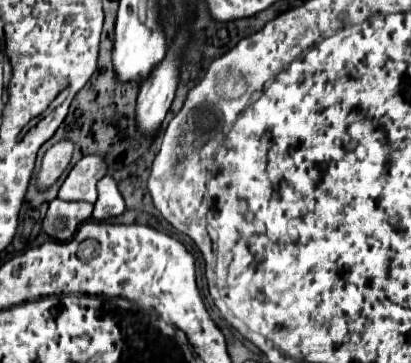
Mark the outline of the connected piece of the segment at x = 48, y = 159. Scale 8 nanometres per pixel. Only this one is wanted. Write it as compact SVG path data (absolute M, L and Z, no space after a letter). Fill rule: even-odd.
M61 140L51 150L47 150L41 162L41 170L37 174L37 190L49 190L59 180L59 176L69 166L71 154L73 154L73 144L67 140Z

